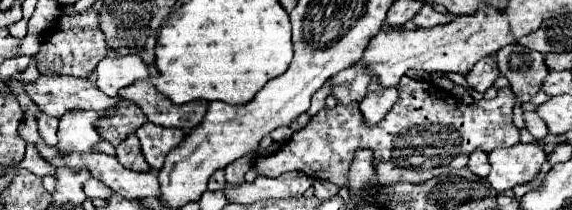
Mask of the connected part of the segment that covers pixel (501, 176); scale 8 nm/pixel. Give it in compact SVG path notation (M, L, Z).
M538 142L514 144L498 148L488 154L492 170L488 182L530 182L540 172L540 164L546 160L544 146Z

